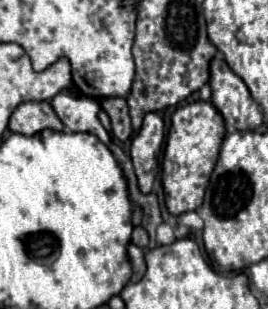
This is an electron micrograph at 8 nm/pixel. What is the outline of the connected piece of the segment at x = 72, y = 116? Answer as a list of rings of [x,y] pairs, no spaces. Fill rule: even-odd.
[[[60,92],[50,100],[52,110],[62,120],[68,132],[90,132],[98,136],[104,144],[110,142],[110,134],[102,128],[98,120],[100,104],[92,98],[72,98],[68,92]]]

